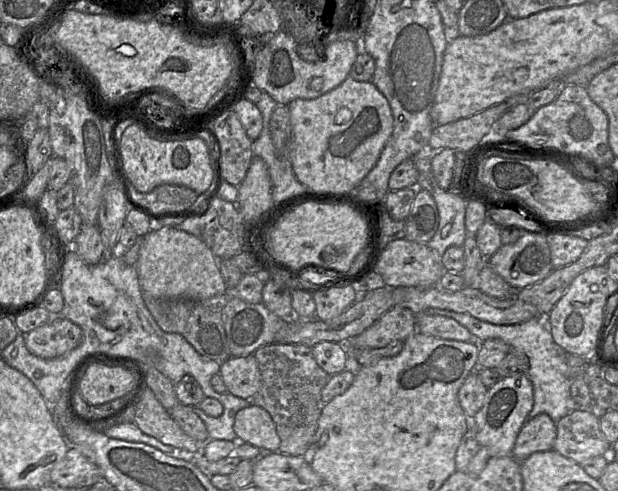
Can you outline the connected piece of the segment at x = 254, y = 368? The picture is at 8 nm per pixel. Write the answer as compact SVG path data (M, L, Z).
M253 354L225 360L220 364L219 375L228 393L246 400L251 400L261 385L258 363Z

